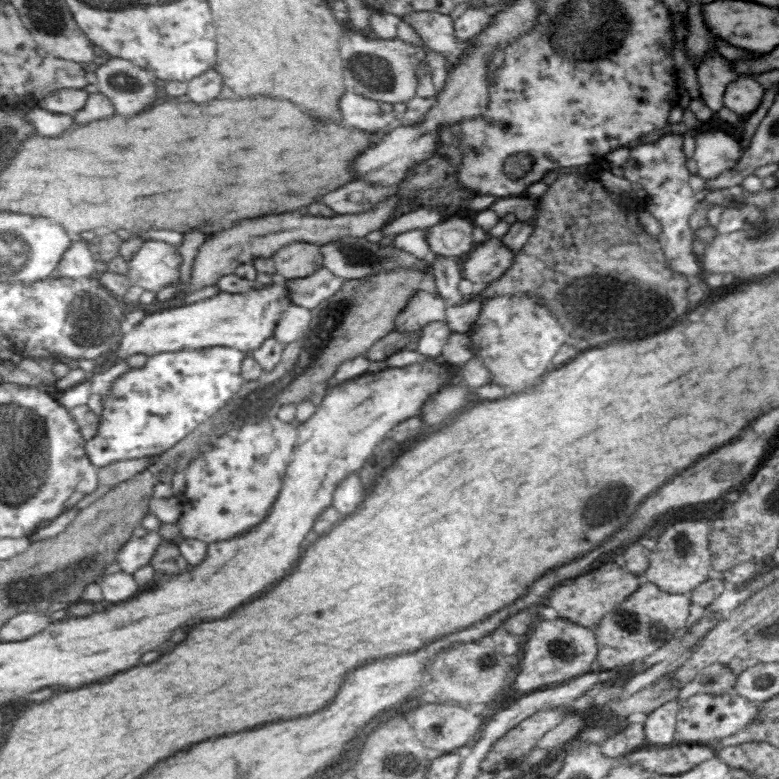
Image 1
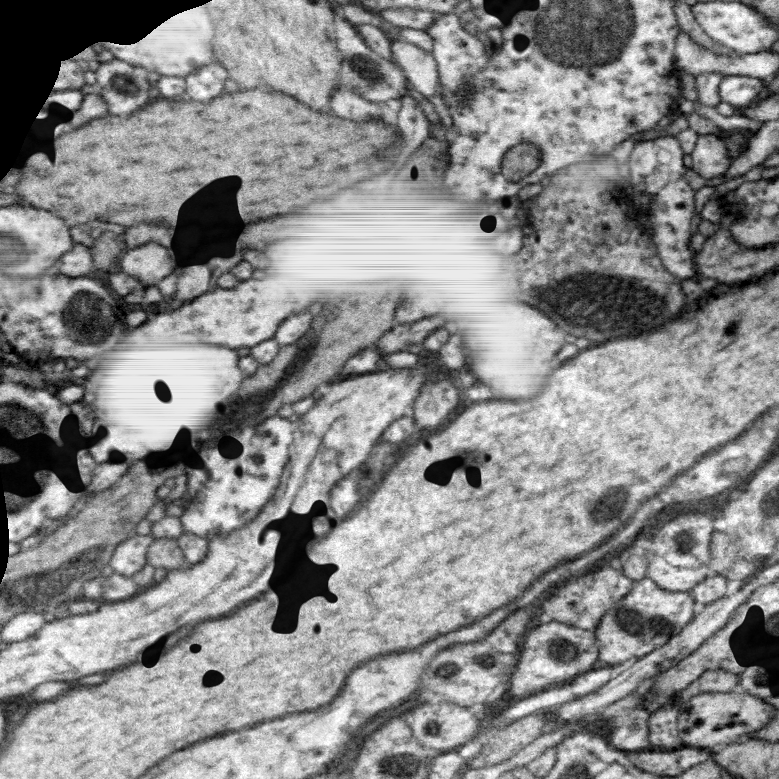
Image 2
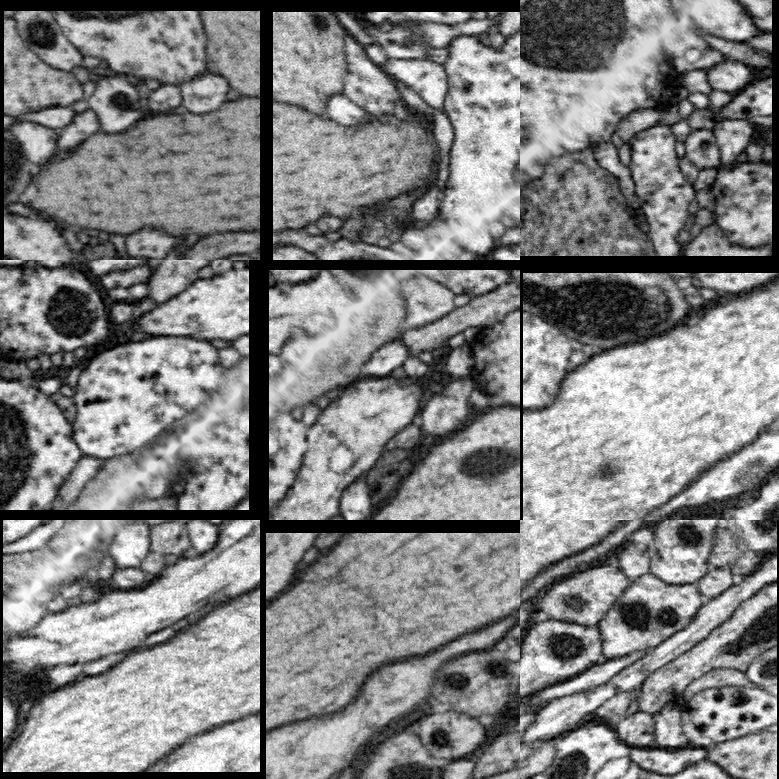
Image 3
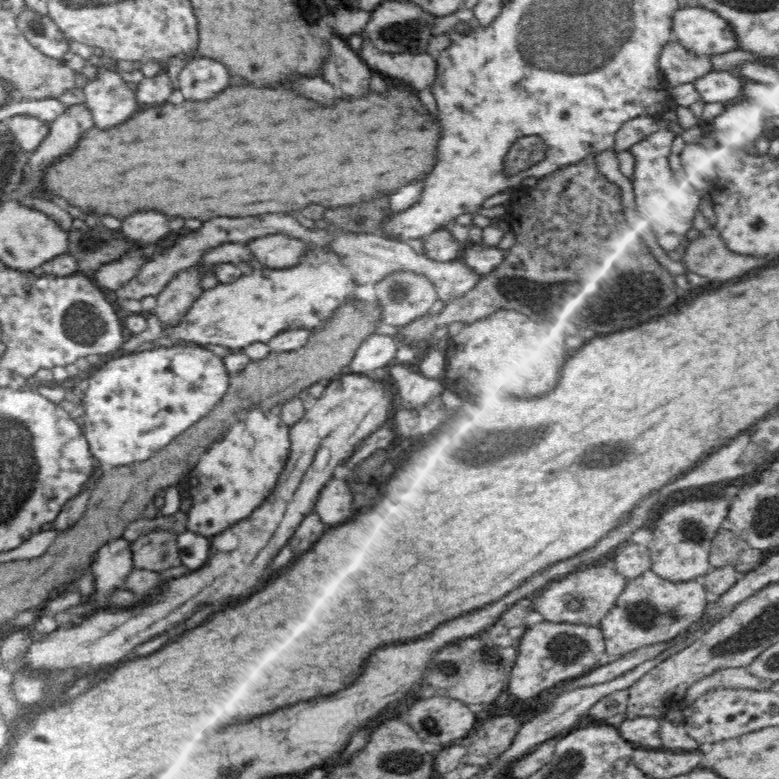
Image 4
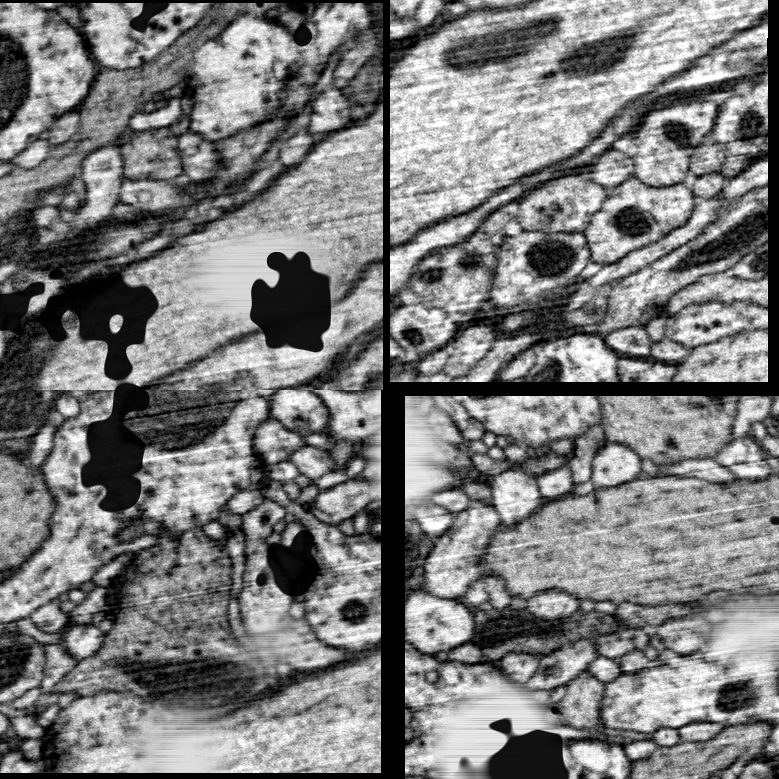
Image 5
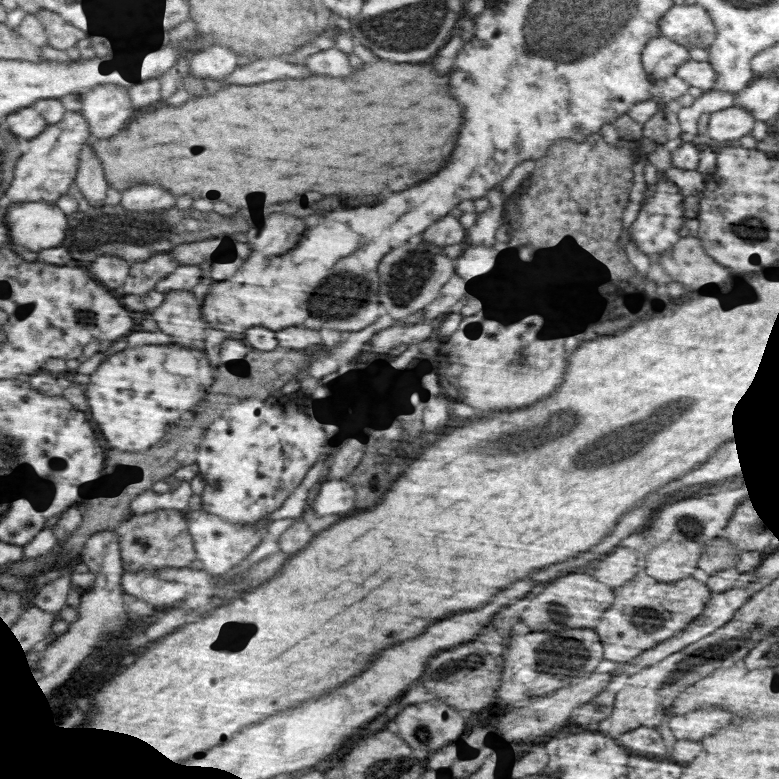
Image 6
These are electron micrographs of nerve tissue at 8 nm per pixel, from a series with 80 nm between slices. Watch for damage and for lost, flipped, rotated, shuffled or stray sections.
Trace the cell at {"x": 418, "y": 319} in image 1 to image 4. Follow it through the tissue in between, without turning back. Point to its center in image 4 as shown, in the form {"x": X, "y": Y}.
{"x": 403, "y": 296}

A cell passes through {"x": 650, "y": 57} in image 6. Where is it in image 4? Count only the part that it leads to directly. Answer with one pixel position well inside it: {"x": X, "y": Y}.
{"x": 677, "y": 66}

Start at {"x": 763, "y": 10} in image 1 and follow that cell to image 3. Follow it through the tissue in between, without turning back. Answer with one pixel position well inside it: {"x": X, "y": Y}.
{"x": 714, "y": 15}

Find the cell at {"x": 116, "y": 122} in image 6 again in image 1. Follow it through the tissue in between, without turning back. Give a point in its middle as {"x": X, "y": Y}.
{"x": 132, "y": 89}

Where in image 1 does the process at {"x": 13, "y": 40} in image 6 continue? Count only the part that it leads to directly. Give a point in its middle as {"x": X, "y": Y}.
{"x": 2, "y": 55}

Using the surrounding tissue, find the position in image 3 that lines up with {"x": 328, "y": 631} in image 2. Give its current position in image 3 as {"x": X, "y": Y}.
{"x": 339, "y": 640}

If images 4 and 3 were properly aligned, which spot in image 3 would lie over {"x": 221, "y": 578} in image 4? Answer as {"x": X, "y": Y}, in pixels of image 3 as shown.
{"x": 234, "y": 562}

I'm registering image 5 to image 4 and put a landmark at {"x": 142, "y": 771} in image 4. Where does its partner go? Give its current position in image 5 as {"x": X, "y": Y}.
{"x": 139, "y": 378}

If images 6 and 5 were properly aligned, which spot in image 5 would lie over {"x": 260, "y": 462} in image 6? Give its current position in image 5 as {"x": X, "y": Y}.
{"x": 253, "y": 75}

